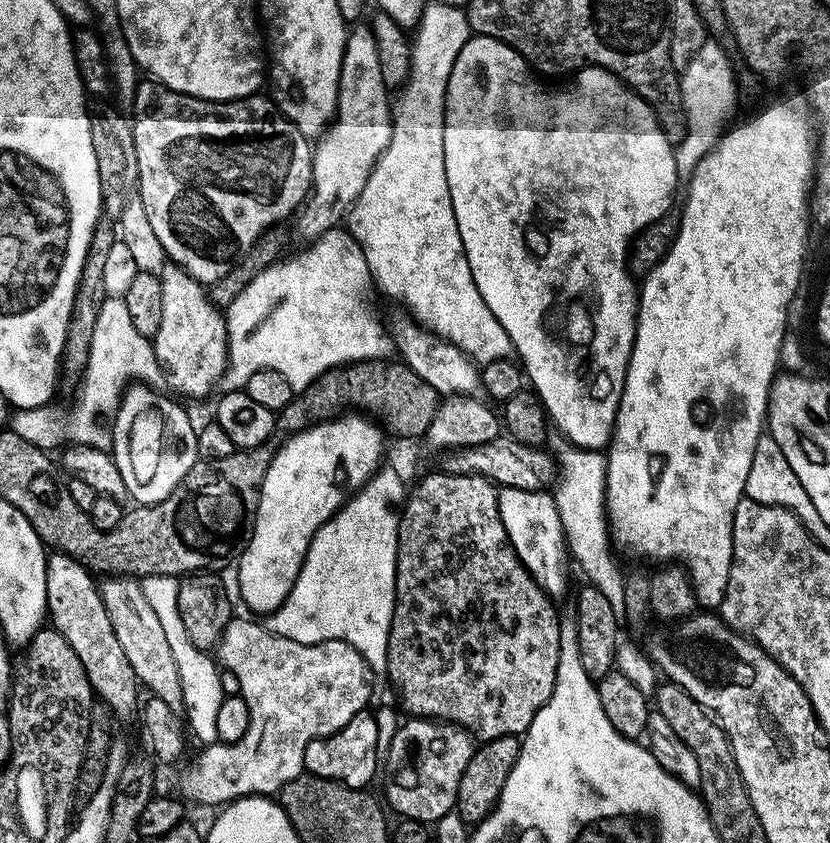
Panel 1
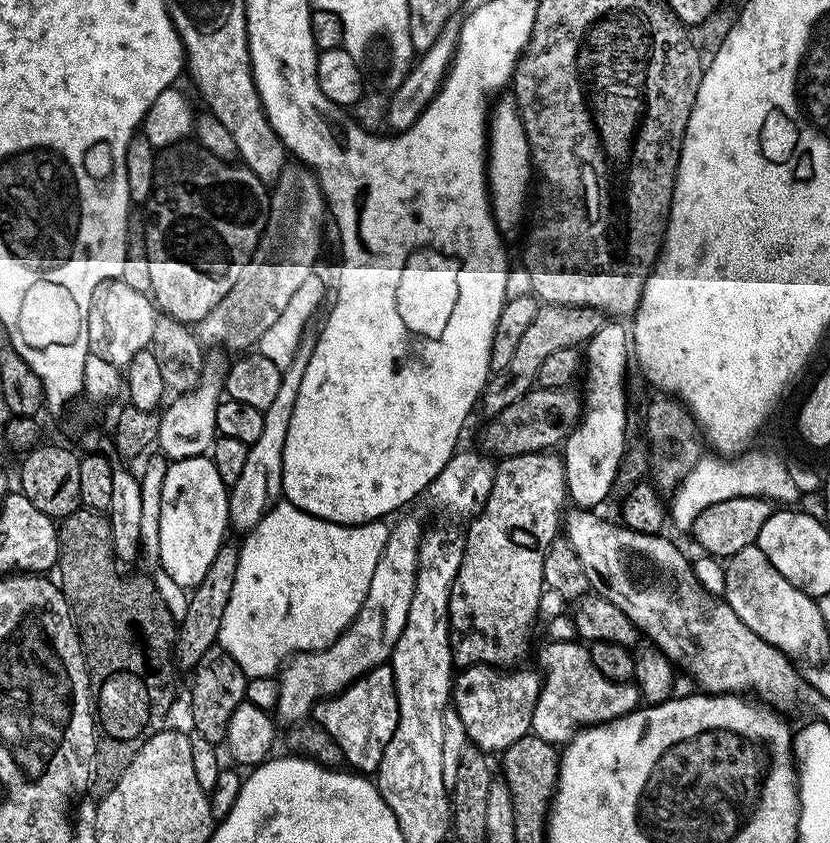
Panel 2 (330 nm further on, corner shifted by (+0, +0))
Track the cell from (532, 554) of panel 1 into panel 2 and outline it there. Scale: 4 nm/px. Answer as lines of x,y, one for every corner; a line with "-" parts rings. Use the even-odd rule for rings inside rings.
563,638
552,640
540,652
539,671
542,673
540,697
534,706
531,735
546,742
563,746
582,728
609,724
641,707
639,688
632,684
610,682
590,662
590,654
583,643

